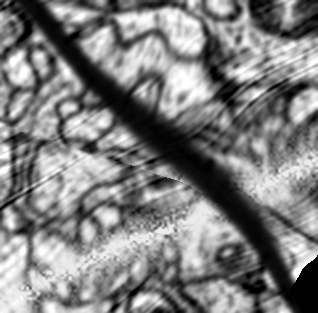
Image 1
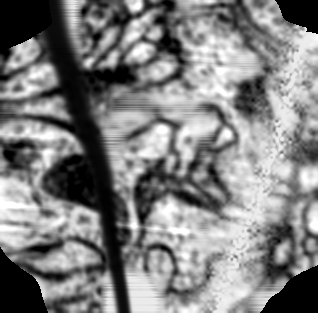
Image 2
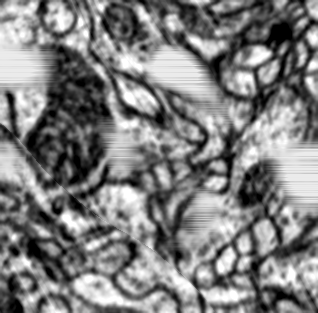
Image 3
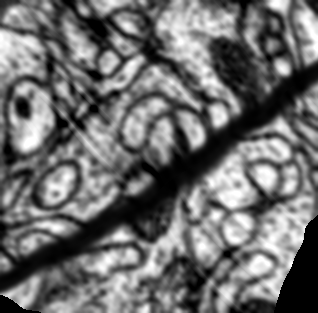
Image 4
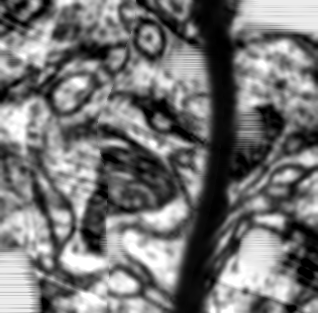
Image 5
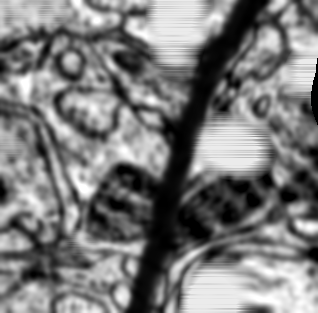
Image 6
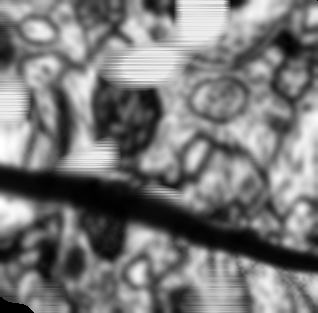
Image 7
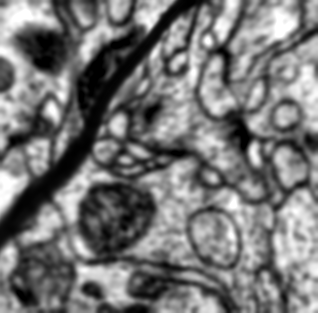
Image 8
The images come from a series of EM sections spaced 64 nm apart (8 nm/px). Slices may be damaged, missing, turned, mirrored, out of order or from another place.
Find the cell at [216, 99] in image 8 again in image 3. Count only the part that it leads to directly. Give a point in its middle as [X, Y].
[256, 55]

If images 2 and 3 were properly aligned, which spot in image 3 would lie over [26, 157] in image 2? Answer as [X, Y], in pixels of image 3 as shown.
[58, 23]

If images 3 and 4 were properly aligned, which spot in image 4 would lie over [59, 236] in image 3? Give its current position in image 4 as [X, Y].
[181, 255]

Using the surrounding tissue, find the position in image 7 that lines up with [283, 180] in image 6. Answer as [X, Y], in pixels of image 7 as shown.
[81, 248]

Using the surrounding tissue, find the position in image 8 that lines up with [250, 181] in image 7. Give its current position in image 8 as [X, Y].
[263, 188]

